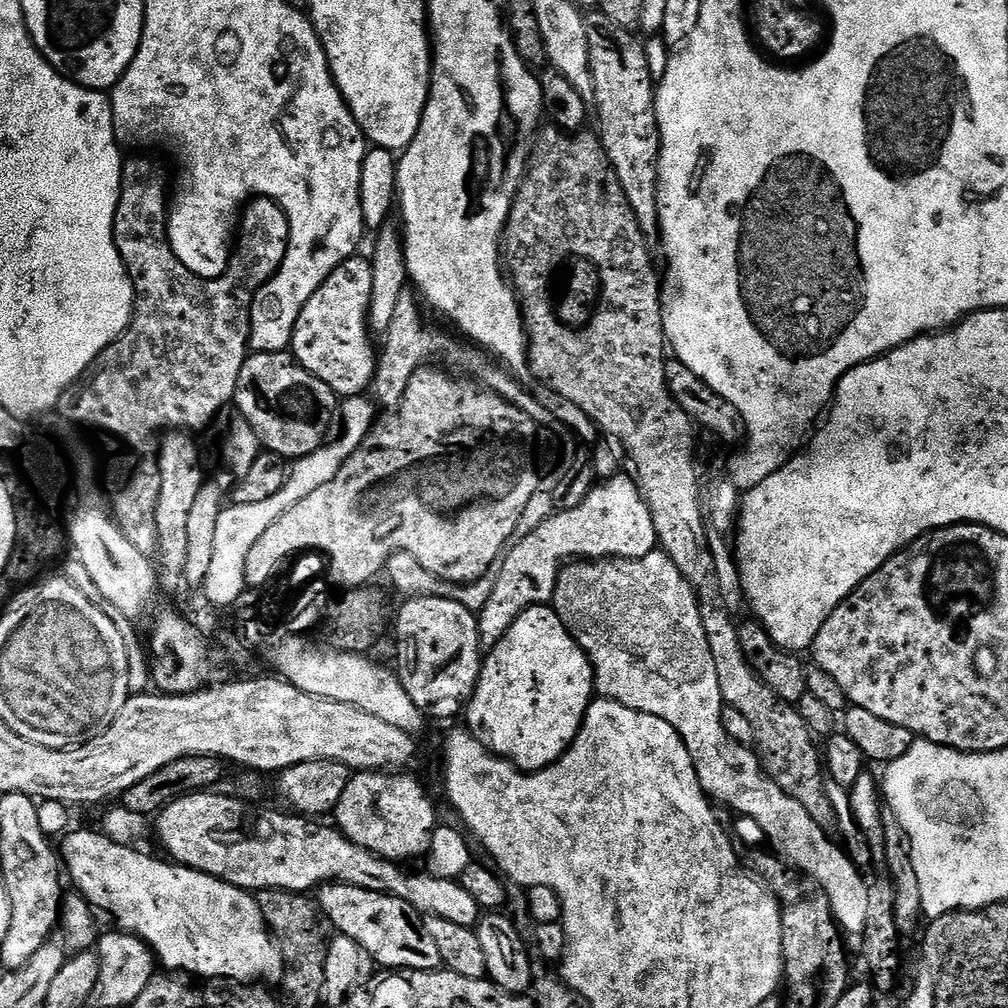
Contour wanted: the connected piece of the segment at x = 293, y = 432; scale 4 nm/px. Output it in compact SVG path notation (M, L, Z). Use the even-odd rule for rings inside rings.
M252 352L242 366L235 407L245 416L267 451L293 462L318 450L329 439L338 415L338 397L326 382L306 370L286 352Z

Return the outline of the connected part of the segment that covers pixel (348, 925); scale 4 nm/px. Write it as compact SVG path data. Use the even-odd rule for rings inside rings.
M335 882L330 884L321 884L318 891L315 893L314 900L318 905L319 911L323 913L323 915L324 912L326 915L328 915L329 921L327 920L327 923L329 925L332 923L342 935L349 936L350 939L348 940L351 941L353 945L357 945L365 957L368 958L369 956L370 959L377 960L377 962L384 967L384 970L396 970L392 968L405 968L405 973L411 974L413 972L434 972L441 967L438 946L434 943L434 938L430 938L430 930L426 930L426 926L424 925L424 917L420 915L418 909L416 909L414 906L410 906L410 902L402 902L402 898L394 898L393 896L388 895L386 892L371 892L370 890L355 888L349 884L337 884Z

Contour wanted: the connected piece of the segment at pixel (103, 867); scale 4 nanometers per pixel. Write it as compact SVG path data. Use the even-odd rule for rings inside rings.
M100 830L94 832L74 832L69 831L63 837L64 845L59 845L58 852L62 857L63 867L72 875L72 880L76 883L75 891L83 896L88 901L93 909L99 910L101 908L104 912L109 912L110 915L116 919L115 927L125 934L137 936L139 940L144 941L149 948L152 949L152 955L157 961L160 960L165 964L165 969L171 970L176 974L184 974L180 972L193 972L196 976L213 976L214 979L220 980L248 980L244 982L260 982L263 981L265 985L276 986L284 983L284 956L281 949L278 947L277 941L273 939L268 930L268 924L262 918L262 910L256 904L256 897L251 891L236 888L232 884L228 884L225 880L219 880L213 876L207 876L204 872L199 872L193 868L185 868L183 864L169 862L167 859L155 860L152 856L147 856L144 852L138 851L135 847L128 847L126 845L118 845L112 842L110 838L103 836Z

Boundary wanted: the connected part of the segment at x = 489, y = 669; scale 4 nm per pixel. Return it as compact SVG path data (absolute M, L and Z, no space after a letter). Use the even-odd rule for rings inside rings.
M533 604L510 626L510 630L483 657L480 677L466 709L467 731L478 738L495 756L509 760L521 772L537 772L550 766L572 744L580 732L588 705L594 699L594 677L588 655L562 626L551 606Z

